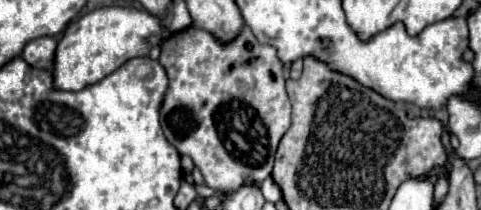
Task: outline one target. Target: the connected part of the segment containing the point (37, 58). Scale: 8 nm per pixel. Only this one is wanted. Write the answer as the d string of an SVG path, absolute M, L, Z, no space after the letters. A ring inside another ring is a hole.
M50 36L36 38L26 44L26 48L20 56L34 68L52 68L56 46L58 46L56 38L50 38Z

